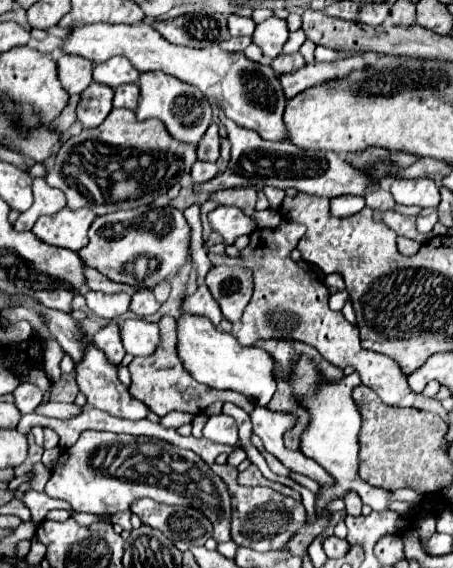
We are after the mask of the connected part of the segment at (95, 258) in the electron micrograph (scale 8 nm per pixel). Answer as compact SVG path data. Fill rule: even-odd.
M147 204L135 210L119 210L95 218L89 228L89 244L79 250L79 256L87 266L97 268L115 282L153 288L155 284L161 284L167 276L179 272L187 264L189 248L191 248L191 228L183 212L167 206L165 214L165 208ZM139 256L145 256L149 260L149 266L141 276L137 276L135 270L131 268Z

